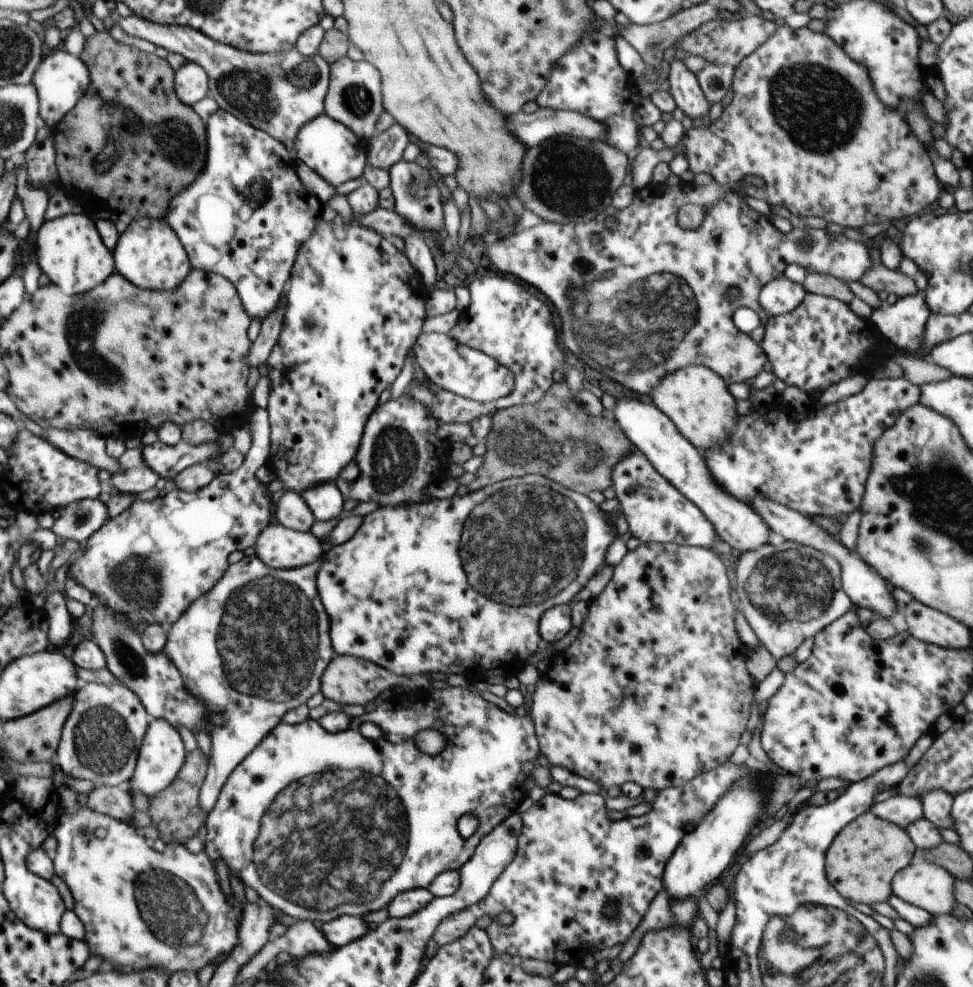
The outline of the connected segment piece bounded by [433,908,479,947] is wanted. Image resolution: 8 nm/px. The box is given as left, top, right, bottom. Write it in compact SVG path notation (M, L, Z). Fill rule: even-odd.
M468 908L447 916L436 927L434 941L441 947L462 938L476 924L478 915L475 909Z

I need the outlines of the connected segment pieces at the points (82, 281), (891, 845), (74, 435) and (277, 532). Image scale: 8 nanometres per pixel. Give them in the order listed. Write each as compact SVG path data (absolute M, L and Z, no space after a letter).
M84 213L65 214L60 218L43 222L38 229L35 254L38 266L62 292L70 296L84 295L85 292L100 287L113 276L112 249L105 244L98 231L94 222L86 218Z
M868 810L834 838L825 856L826 876L840 896L853 904L887 902L893 894L892 879L910 864L914 852L915 844L905 828L886 822Z
M46 428L43 430L42 439L50 441L50 444L71 457L108 470L111 475L118 472L119 462L108 456L105 438L91 430Z
M279 524L269 527L258 536L255 555L273 569L291 569L321 560L320 539L310 531L295 531Z

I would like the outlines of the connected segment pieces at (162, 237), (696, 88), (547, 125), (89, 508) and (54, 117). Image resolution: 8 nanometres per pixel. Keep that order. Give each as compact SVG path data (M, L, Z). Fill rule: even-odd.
M150 217L133 220L120 235L114 249L118 272L138 288L153 291L178 288L193 269L184 242L178 237L173 228L166 226L166 222Z
M675 59L670 64L667 79L670 83L669 93L686 116L692 120L701 120L710 113L712 104L706 100L695 73L690 72L683 61Z
M541 108L534 114L518 112L506 120L506 128L526 148L538 146L558 134L606 142L606 124L574 111Z
M99 499L81 500L63 508L50 529L62 538L86 542L109 519L108 506L104 502Z
M54 49L52 52L48 52L45 62L38 67L33 79L39 98L41 121L47 127L54 129L89 90L92 74L81 57L74 56L65 49Z

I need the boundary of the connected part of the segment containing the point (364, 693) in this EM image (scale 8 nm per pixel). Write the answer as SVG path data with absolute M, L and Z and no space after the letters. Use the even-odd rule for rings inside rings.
M335 655L330 664L324 669L321 678L322 694L325 698L330 698L330 700L334 700L342 706L361 704L369 708L384 690L392 690L396 685L408 686L412 690L428 689L430 679L418 674L414 676L392 674L386 668L382 668L365 658L350 655Z

